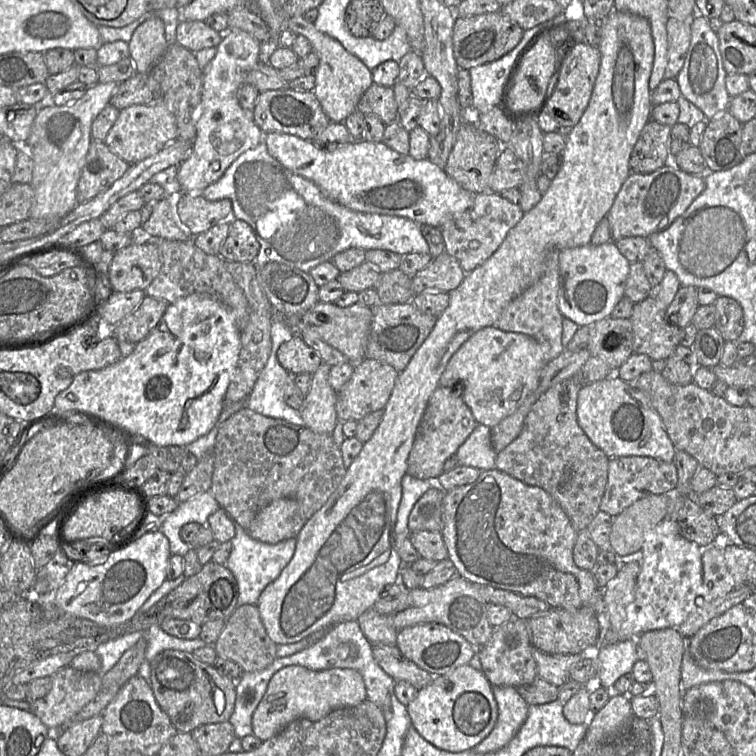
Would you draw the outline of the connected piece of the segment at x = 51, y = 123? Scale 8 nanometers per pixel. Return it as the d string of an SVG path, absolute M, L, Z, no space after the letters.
M96 83L80 99L64 106L49 106L39 110L24 145L33 160L31 187L35 201L30 219L61 219L77 205L77 185L92 142L92 123L110 104L119 84Z

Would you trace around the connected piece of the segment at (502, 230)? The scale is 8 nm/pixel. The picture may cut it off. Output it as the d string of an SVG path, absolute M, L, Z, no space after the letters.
M476 193L473 205L467 211L440 227L445 251L458 260L466 273L471 272L498 249L508 232L522 219L523 215L524 211L519 204L503 198L500 193Z

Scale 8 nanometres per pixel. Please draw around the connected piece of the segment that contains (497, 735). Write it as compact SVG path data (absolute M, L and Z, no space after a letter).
M493 686L493 694L498 705L498 720L488 737L471 749L479 754L493 753L505 747L528 716L529 705L515 687Z

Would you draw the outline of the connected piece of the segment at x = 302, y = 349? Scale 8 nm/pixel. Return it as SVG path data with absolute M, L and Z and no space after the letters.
M294 335L280 345L277 359L290 374L313 374L322 363L318 352L308 346L300 335Z

